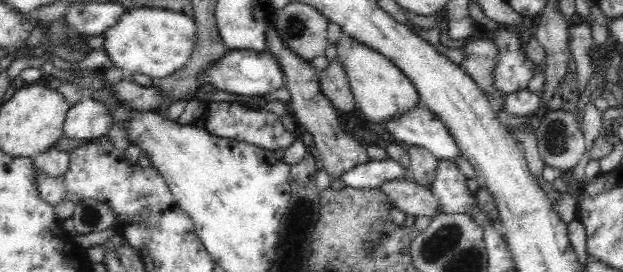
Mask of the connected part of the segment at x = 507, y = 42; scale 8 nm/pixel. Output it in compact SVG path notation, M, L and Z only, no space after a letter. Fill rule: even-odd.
M509 25L501 26L504 27L479 34L497 48L491 73L492 86L505 97L516 91L527 90L527 83L533 77L537 66L527 58L520 33L516 33Z

